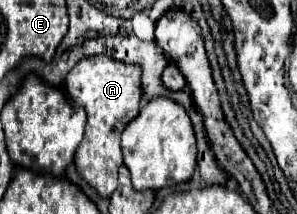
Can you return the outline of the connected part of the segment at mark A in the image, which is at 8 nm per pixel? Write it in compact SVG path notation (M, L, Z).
M106 56L80 60L66 76L66 96L76 108L84 108L88 122L82 142L76 148L76 172L102 196L108 198L118 188L118 168L122 166L120 134L126 122L134 120L140 112L142 86L138 66L114 62Z

